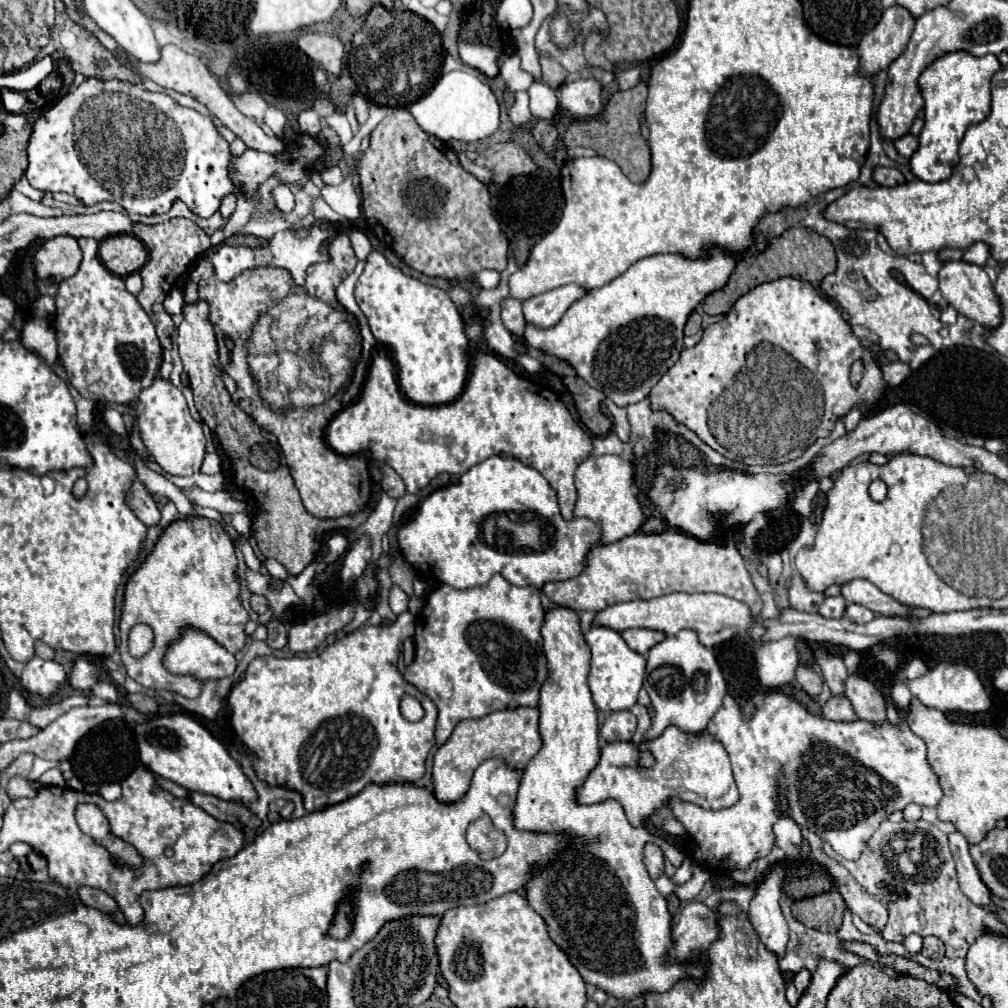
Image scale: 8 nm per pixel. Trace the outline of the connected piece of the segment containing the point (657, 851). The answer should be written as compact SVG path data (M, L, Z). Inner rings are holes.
M654 843L644 845L644 865L654 881L660 875L664 875L664 853L658 845L654 845Z

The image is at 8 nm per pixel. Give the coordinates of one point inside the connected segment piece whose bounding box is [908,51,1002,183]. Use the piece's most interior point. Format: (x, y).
(956, 88)

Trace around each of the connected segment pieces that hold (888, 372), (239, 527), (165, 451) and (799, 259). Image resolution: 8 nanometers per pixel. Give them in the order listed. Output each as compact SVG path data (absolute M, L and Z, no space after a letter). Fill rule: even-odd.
M894 361L894 363L888 363L882 367L882 373L884 373L884 379L890 387L896 387L900 385L908 375L910 375L910 365L908 363L902 363L902 361Z
M234 513L234 515L232 515L232 527L234 527L238 533L246 535L246 537L252 535L252 519L250 519L246 513Z
M156 377L154 383L140 393L138 401L134 403L134 411L138 415L140 437L144 447L166 473L192 475L200 471L206 439L200 423L192 419L186 399L178 387L174 387L170 381L164 381L162 377Z
M808 227L786 229L780 237L774 237L762 253L746 255L746 259L740 259L728 283L704 299L704 311L708 315L724 315L740 295L748 293L756 285L762 285L780 277L800 277L802 281L810 281L814 287L820 287L820 281L834 269L836 269L836 253L832 243L826 237L818 235Z

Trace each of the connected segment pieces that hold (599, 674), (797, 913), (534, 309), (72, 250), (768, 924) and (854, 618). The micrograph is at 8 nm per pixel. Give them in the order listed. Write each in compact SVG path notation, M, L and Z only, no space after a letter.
M592 627L584 635L584 641L590 647L591 667L588 685L590 685L596 707L600 711L620 711L620 709L630 709L632 705L636 705L638 691L644 681L646 659L640 653L632 651L618 631L612 631L608 627Z
M836 889L794 901L792 913L806 927L818 931L834 931L842 925L842 913L846 911L846 903Z
M564 285L552 291L546 291L538 297L532 297L524 301L524 319L528 325L534 325L538 329L548 329L556 325L566 309L578 301L586 291L578 285Z
M74 237L48 239L34 255L36 279L44 283L60 283L72 277L82 261L82 251Z
M782 867L770 869L766 879L758 885L756 895L750 901L750 921L760 937L760 941L776 957L784 957L788 943L788 925L780 911L778 899L782 895L786 871Z
M856 603L856 605L848 605L848 607L846 607L846 617L848 617L852 623L864 625L864 623L868 623L868 621L874 619L874 613L872 613L868 607Z

